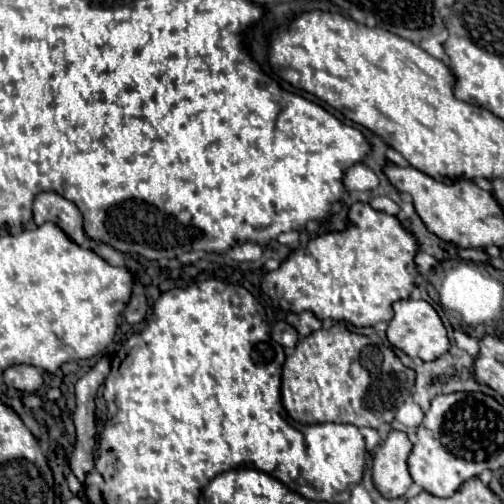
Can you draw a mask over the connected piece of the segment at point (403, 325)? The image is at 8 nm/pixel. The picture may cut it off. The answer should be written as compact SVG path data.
M398 300L394 302L394 318L390 320L390 326L386 330L388 340L392 346L404 350L410 358L422 358L422 360L436 360L442 354L448 352L450 340L448 332L438 316L438 312L426 302L426 300Z

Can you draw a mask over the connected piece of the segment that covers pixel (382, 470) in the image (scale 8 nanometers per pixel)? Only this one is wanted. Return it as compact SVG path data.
M392 430L388 438L380 444L374 456L372 478L384 498L400 498L410 488L412 478L406 464L410 452L412 442L406 432Z

